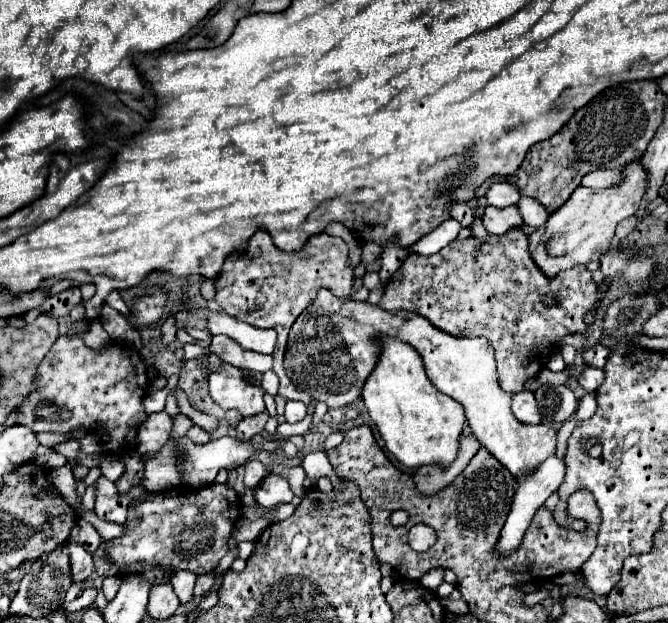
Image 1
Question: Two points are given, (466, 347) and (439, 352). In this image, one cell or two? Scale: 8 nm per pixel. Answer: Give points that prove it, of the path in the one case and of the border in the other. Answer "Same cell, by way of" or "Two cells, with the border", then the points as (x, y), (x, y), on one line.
Same cell, by way of (452, 352)

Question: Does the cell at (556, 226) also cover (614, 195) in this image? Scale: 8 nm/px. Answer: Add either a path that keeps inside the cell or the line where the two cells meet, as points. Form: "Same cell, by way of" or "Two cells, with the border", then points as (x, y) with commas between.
Same cell, by way of (576, 216)

